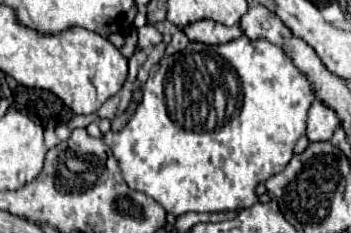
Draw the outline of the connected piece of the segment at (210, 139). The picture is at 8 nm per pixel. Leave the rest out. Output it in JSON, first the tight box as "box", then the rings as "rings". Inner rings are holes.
{"box":[102,36,314,216],"rings":[[[240,36],[240,38],[234,40],[232,44],[222,44],[222,46],[212,48],[212,56],[202,56],[202,54],[196,54],[196,56],[194,56],[194,52],[192,52],[192,56],[188,58],[188,62],[182,64],[182,54],[178,54],[178,58],[176,58],[176,56],[164,56],[164,58],[158,62],[158,66],[154,68],[152,76],[148,78],[148,82],[146,82],[146,86],[144,86],[142,102],[138,104],[138,108],[136,108],[134,116],[130,118],[130,122],[128,122],[120,132],[112,132],[112,130],[110,130],[108,134],[104,134],[102,140],[112,148],[112,152],[114,152],[114,156],[116,156],[116,160],[118,160],[118,164],[120,164],[120,168],[122,168],[122,174],[124,174],[126,184],[128,184],[132,190],[144,192],[146,196],[154,198],[166,212],[170,212],[170,214],[174,214],[174,216],[184,216],[184,214],[188,214],[188,212],[226,212],[226,210],[236,210],[236,208],[248,208],[248,206],[252,206],[252,204],[258,202],[258,196],[256,196],[254,188],[256,188],[260,182],[266,182],[270,176],[282,172],[282,170],[288,166],[288,162],[290,162],[290,158],[292,158],[292,154],[294,154],[292,150],[294,150],[298,138],[306,134],[306,114],[308,114],[308,108],[310,108],[310,104],[312,104],[312,100],[314,100],[314,90],[312,90],[312,86],[310,86],[310,80],[306,78],[306,74],[302,74],[302,72],[294,66],[292,58],[290,58],[280,46],[270,44],[270,42],[264,40],[264,48],[262,48],[262,54],[260,54],[260,52],[252,46],[252,42],[250,42],[246,36]],[[188,62],[196,62],[196,66],[208,62],[208,68],[204,66],[204,68],[198,68],[198,70],[196,70],[196,66],[194,66],[194,64],[188,64]],[[196,78],[204,78],[204,86],[202,86],[202,88],[208,88],[208,96],[206,96],[206,98],[208,98],[208,100],[206,100],[206,102],[208,102],[208,116],[206,116],[204,122],[194,122],[194,120],[192,120],[192,114],[190,114],[190,106],[186,106],[186,92],[188,92],[190,84],[192,84]]]}

